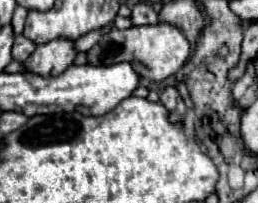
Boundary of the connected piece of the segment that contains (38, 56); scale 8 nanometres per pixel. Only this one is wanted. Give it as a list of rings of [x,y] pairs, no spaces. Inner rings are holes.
[[[57,38],[47,44],[39,44],[35,52],[25,60],[25,68],[29,72],[49,78],[67,70],[67,66],[73,64],[75,56],[75,42],[71,42],[69,38]]]

